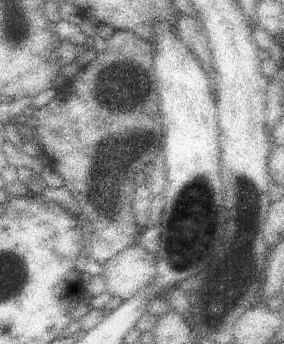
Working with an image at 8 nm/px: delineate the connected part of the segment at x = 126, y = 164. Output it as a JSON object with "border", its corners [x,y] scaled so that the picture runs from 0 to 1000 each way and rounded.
{"border":[[[405,87],[394,108],[377,116],[373,140],[366,148],[342,151],[338,169],[317,180],[317,186],[296,192],[285,212],[250,233],[236,233],[229,244],[201,256],[201,273],[180,291],[180,297],[151,314],[130,317],[120,328],[120,340],[134,346],[127,378],[137,390],[141,419],[148,419],[148,436],[183,483],[190,497],[211,506],[222,523],[222,547],[232,547],[261,570],[261,581],[282,593],[282,558],[289,558],[289,605],[296,610],[292,640],[303,640],[306,669],[313,674],[306,692],[306,715],[296,753],[324,753],[352,770],[373,767],[387,750],[401,750],[451,715],[482,709],[493,695],[500,672],[486,660],[468,616],[468,567],[475,564],[472,512],[486,494],[500,494],[514,477],[528,477],[549,456],[556,430],[574,430],[574,392],[577,366],[567,343],[567,323],[560,314],[560,273],[553,250],[553,224],[546,221],[542,201],[542,151],[539,128],[528,128],[521,116],[493,116],[472,93],[451,93],[451,87]]]}

